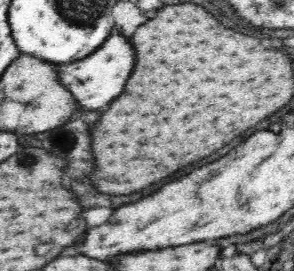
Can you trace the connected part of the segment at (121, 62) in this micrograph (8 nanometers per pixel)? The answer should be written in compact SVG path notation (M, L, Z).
M119 29L103 42L103 46L99 46L95 52L79 62L60 64L58 81L73 94L81 110L99 110L101 106L113 102L123 92L123 86L133 70L133 64L135 64L135 50Z

